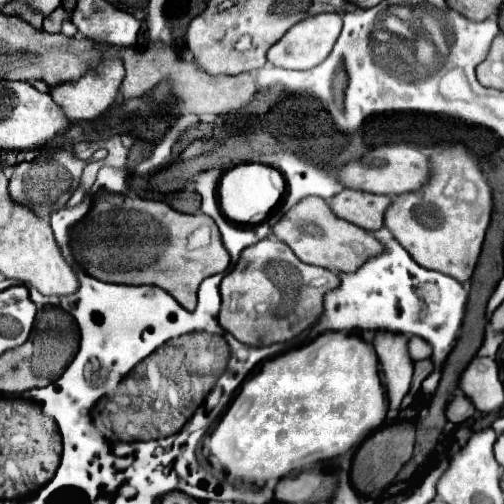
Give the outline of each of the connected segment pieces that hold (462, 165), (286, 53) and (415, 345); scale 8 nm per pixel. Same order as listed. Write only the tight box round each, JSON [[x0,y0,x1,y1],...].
[[384,145,492,281],[268,13,342,69],[408,337,432,361]]

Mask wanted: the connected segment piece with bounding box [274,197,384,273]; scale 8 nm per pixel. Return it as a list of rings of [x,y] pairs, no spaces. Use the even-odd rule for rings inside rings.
[[[306,197],[288,213],[284,213],[284,217],[274,225],[274,235],[280,241],[288,243],[288,247],[300,261],[336,273],[354,273],[356,267],[362,267],[366,259],[380,255],[384,249],[382,243],[366,229],[352,225],[344,219],[336,219],[330,205],[320,197]]]

